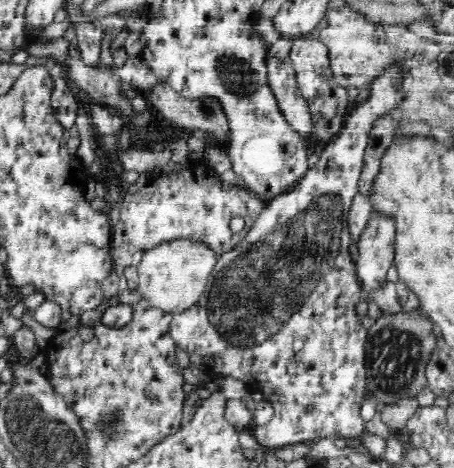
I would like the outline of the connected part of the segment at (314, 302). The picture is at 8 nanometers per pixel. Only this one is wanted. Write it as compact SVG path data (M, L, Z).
M397 60L385 66L382 74L376 75L366 85L369 89L367 99L361 105L353 108L352 113L344 122L341 132L333 137L321 152L316 154L319 158L317 164L312 169L309 168L304 179L301 179L289 193L281 194L277 198L266 202L257 221L255 221L253 227L251 227L251 230L240 244L218 255L217 263L212 269L199 303L181 313L176 311L173 313L169 333L176 345L188 353L190 363L193 367L200 370L203 378L225 375L226 377L239 379L249 387L250 391L259 391L263 395L263 399L271 403L274 409L272 420L262 428L256 428L252 434L263 447L281 448L285 445L315 441L323 437L357 439L365 429L365 422L363 422L363 417L361 417L361 405L363 405L363 398L367 392L366 386L368 384L368 372L365 367L365 342L368 330L361 324L361 318L357 316L357 311L355 310L361 296L361 285L357 278L355 261L353 261L353 257L349 256L349 247L353 240L350 238L347 214L349 213L353 197L358 194L357 184L364 165L364 153L367 149L371 131L375 128L375 123L379 119L384 118L393 109L398 109L399 105L403 104L405 97L407 97L407 91L395 91L392 84L395 77L400 76L400 73L404 72L402 68L403 62Z

